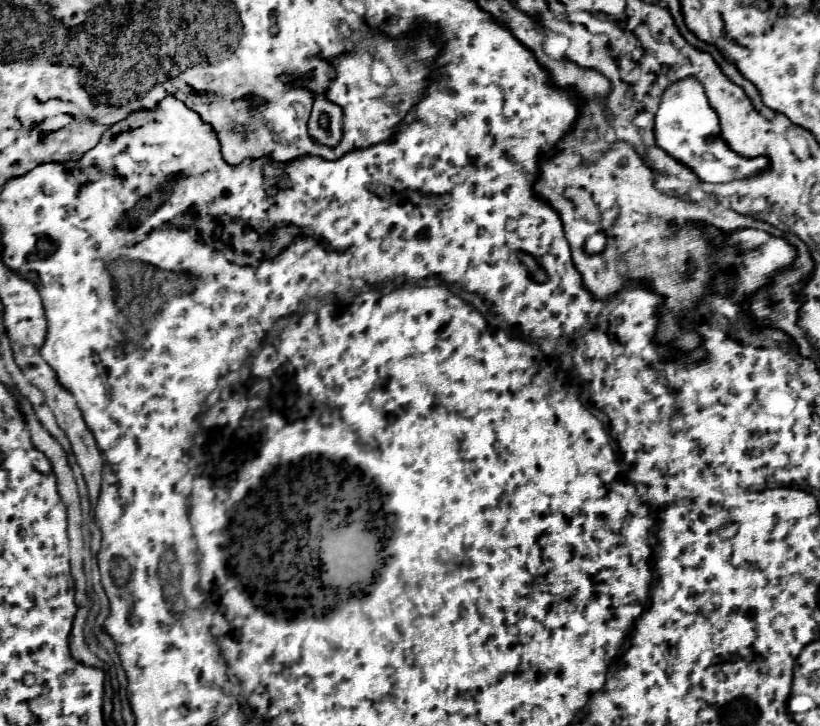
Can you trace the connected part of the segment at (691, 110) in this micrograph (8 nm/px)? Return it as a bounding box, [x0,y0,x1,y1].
[655,77,771,183]

